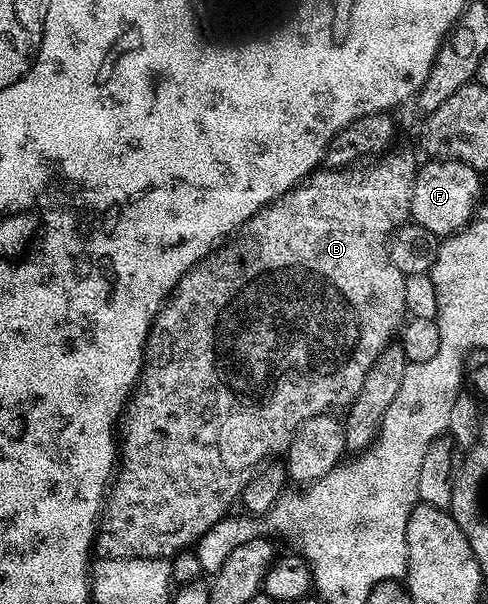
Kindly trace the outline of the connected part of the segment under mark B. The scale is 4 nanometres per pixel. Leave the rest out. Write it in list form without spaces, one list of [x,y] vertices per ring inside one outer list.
[[[397,153],[394,157],[388,157],[386,156],[384,159],[378,160],[374,164],[378,164],[374,169],[361,169],[365,167],[350,167],[348,169],[318,168],[316,171],[310,173],[301,184],[296,185],[290,193],[284,193],[279,200],[272,201],[270,205],[264,205],[254,217],[242,223],[240,229],[237,230],[234,236],[228,238],[224,244],[214,249],[209,256],[202,259],[195,267],[191,267],[191,271],[187,271],[183,275],[183,279],[179,279],[176,289],[173,290],[169,300],[165,302],[165,306],[157,312],[157,318],[153,320],[153,325],[149,328],[149,338],[145,344],[145,366],[141,369],[141,377],[137,380],[137,388],[134,389],[133,396],[129,404],[126,405],[124,414],[119,422],[119,472],[116,474],[115,484],[108,494],[97,526],[95,553],[98,558],[131,559],[132,557],[155,557],[164,559],[166,557],[166,559],[169,559],[182,551],[188,550],[190,547],[196,546],[199,538],[211,527],[215,527],[215,523],[226,520],[228,513],[225,512],[232,505],[236,506],[238,504],[243,487],[247,487],[247,483],[253,478],[253,474],[257,472],[262,462],[266,459],[280,458],[282,455],[288,453],[291,439],[304,421],[312,417],[320,417],[328,414],[330,411],[337,411],[333,409],[341,409],[340,411],[348,410],[349,406],[356,400],[363,387],[363,381],[367,379],[367,373],[371,371],[371,367],[377,362],[381,353],[400,334],[401,326],[407,320],[404,301],[405,280],[407,277],[391,261],[389,246],[390,240],[394,236],[398,226],[410,220],[411,191],[415,187],[415,175],[419,168],[419,161],[416,161],[409,153]]]

